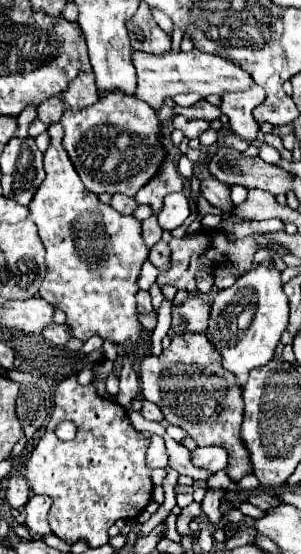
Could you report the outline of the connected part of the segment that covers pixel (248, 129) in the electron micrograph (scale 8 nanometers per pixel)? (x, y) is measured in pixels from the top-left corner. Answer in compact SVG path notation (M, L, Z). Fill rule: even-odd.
M252 85L252 89L244 93L224 93L220 109L230 119L230 127L242 139L254 141L258 133L258 123L252 117L252 109L264 101L264 89L260 85Z

